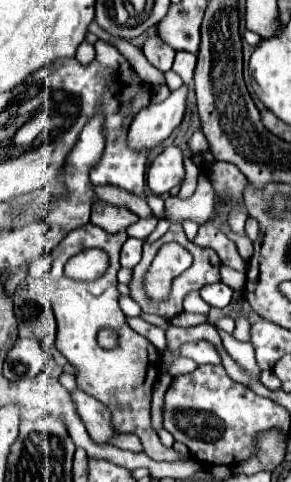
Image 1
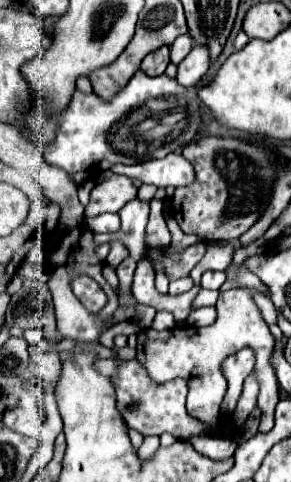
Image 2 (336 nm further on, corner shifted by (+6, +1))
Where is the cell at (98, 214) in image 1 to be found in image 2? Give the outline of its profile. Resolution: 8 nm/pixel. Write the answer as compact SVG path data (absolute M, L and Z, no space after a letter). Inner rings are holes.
M112 175L110 179L98 183L90 193L90 205L84 217L98 217L102 213L118 213L128 201L136 199L136 187L130 177Z

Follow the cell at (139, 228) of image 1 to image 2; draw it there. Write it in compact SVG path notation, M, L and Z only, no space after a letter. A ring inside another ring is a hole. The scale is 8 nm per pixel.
M116 213L98 215L96 219L86 219L84 225L92 227L92 231L96 231L96 233L114 233L120 229L120 217Z

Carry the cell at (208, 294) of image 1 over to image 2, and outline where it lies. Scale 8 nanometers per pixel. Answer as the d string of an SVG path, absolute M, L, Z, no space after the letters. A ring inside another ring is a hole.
M206 271L202 275L202 289L220 289L224 281L226 281L224 271Z

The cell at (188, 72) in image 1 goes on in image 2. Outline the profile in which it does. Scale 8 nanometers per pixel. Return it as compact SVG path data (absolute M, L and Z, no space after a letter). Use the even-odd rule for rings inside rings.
M182 35L178 37L172 45L170 45L170 59L174 65L178 65L192 49L192 37L190 35Z

